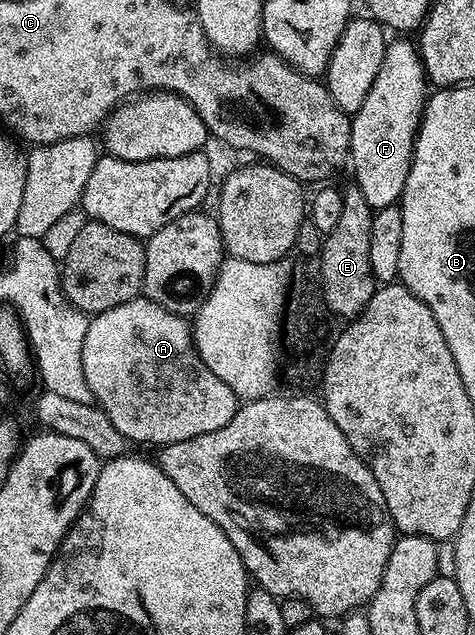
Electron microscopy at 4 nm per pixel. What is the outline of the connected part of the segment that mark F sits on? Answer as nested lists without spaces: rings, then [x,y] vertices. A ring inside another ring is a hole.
[[[396,37],[384,48],[382,63],[366,101],[351,116],[352,149],[350,167],[356,170],[354,182],[360,186],[373,209],[391,206],[404,194],[406,177],[412,164],[416,131],[424,115],[424,105],[430,94],[430,80],[415,42],[408,37]]]

